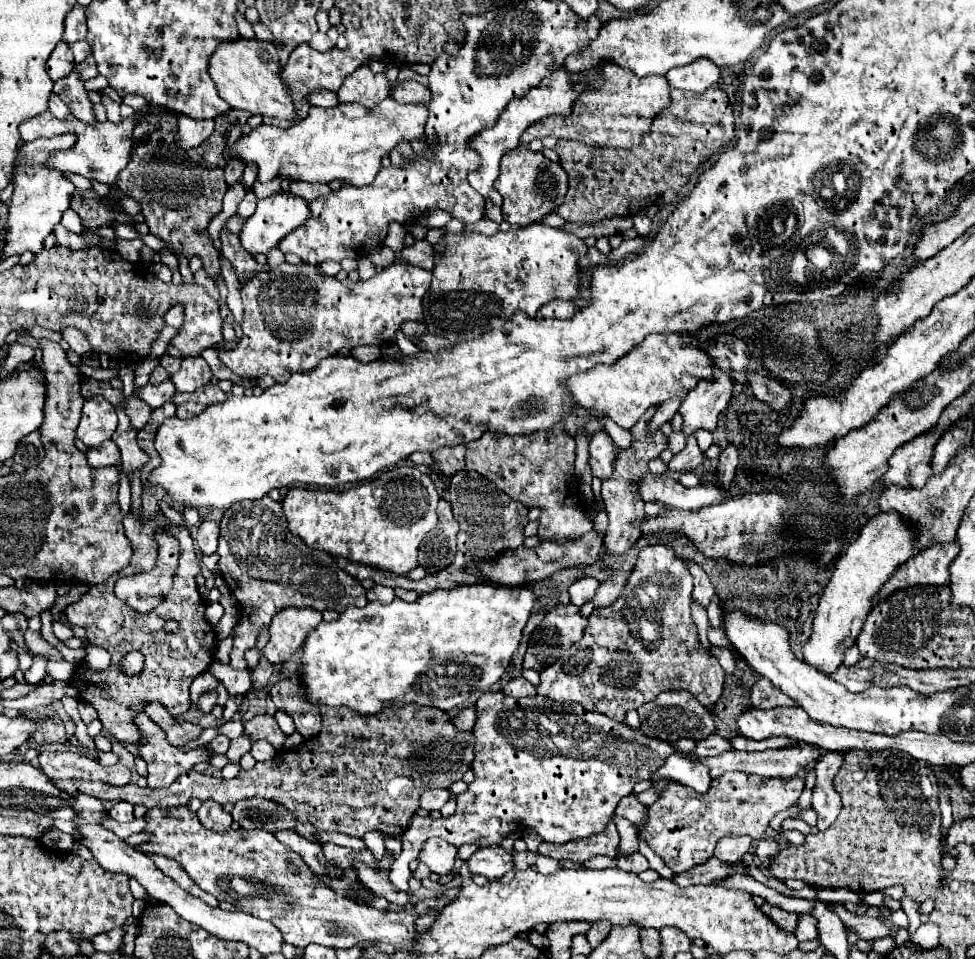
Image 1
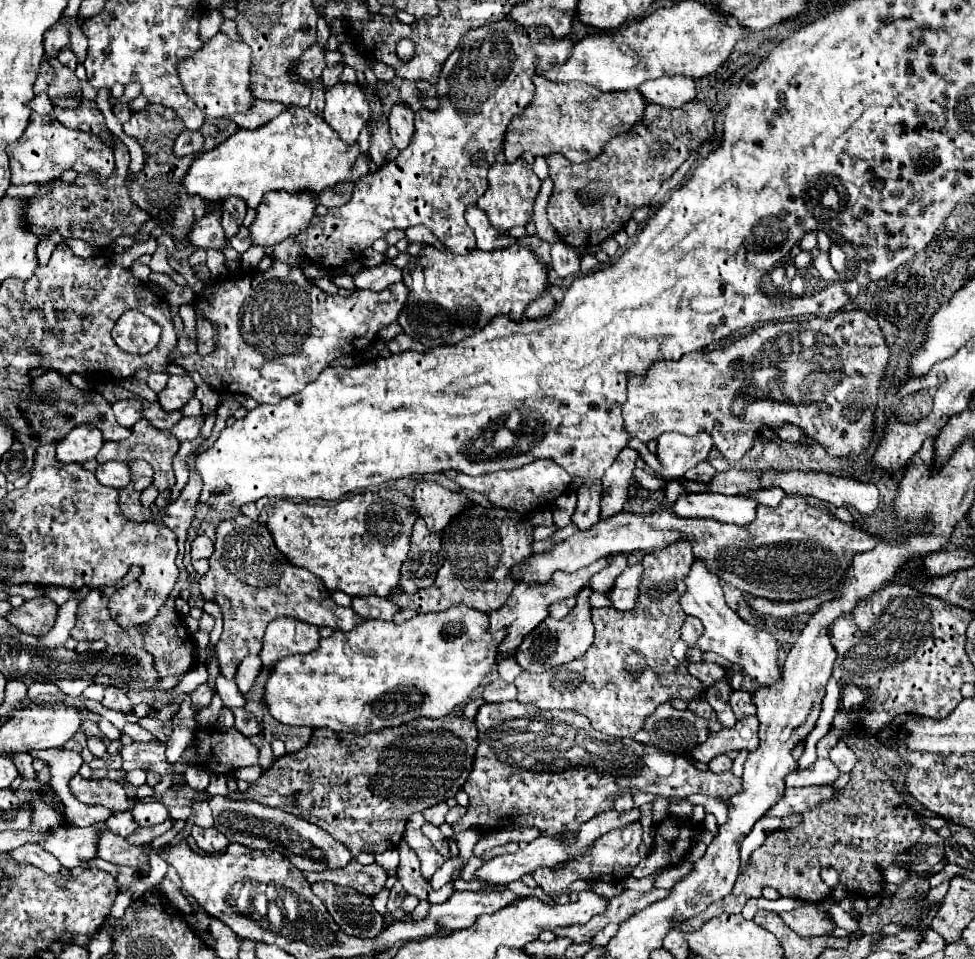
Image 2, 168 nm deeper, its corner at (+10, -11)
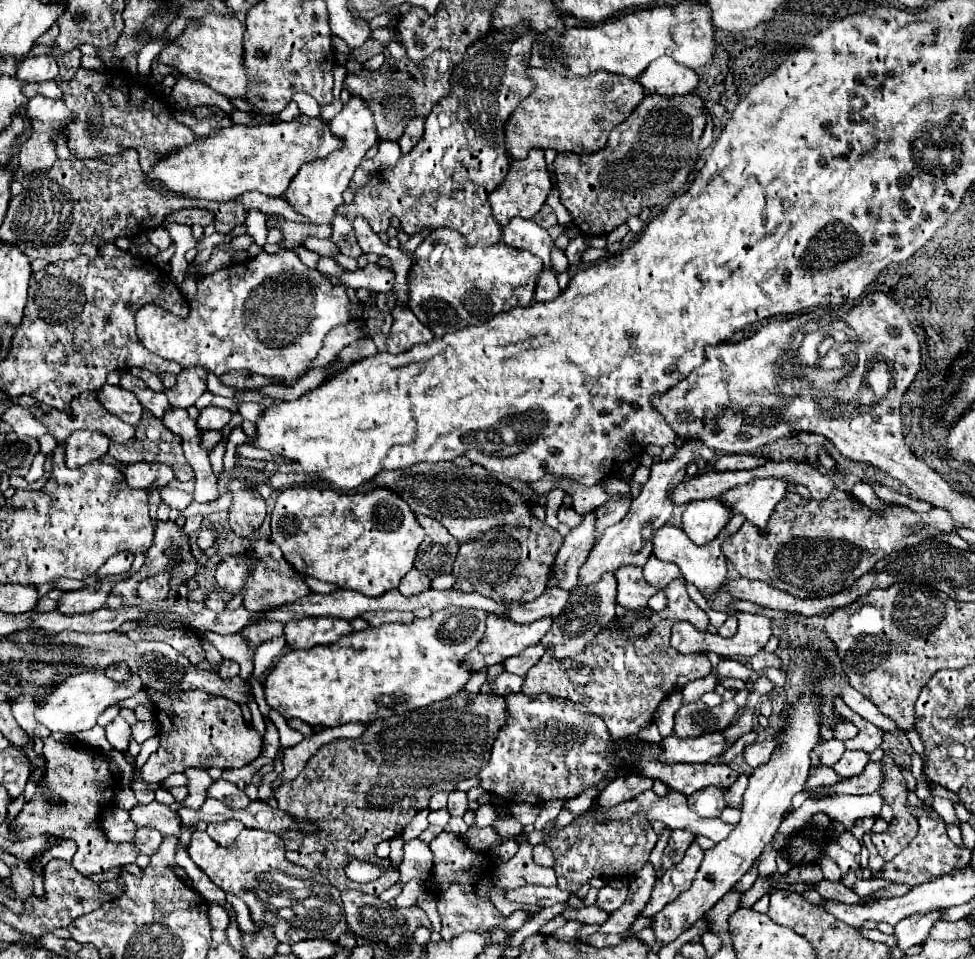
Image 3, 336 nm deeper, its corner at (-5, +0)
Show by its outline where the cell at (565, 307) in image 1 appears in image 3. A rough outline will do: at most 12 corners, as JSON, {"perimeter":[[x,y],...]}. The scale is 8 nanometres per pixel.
{"perimeter":[[544,269],[536,285],[536,301],[560,295],[558,277]]}

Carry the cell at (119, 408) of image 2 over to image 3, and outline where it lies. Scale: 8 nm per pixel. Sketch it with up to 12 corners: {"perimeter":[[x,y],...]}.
{"perimeter":[[106,383],[98,399],[122,421],[136,425],[144,407],[132,391]]}

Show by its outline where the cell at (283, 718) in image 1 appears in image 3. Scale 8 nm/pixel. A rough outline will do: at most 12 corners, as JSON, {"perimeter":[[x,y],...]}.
{"perimeter":[[276,709],[269,717],[275,724],[282,748],[292,747],[304,739],[292,729]]}

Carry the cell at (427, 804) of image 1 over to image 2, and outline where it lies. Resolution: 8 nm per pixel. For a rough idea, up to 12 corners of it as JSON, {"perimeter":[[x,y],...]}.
{"perimeter":[[445,802],[435,804],[423,812],[425,820],[433,826],[445,822],[449,810]]}

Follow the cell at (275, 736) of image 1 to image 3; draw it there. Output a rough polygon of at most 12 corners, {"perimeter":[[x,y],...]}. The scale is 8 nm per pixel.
{"perimeter":[[154,691],[160,749],[140,769],[240,769],[262,733],[204,691]]}

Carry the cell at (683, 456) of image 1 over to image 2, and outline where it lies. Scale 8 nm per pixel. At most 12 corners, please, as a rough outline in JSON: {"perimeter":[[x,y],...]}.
{"perimeter":[[709,462],[685,474],[685,478],[709,484],[715,468]]}

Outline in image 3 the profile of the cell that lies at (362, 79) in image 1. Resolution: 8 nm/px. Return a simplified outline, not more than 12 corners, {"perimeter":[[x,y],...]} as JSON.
{"perimeter":[[350,97],[330,121],[340,153],[304,165],[284,193],[308,223],[332,223],[354,169],[378,141],[374,113]]}

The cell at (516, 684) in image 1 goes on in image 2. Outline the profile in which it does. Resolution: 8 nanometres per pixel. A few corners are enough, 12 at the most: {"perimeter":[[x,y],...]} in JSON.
{"perimeter":[[495,680],[483,690],[485,702],[515,700],[517,688]]}

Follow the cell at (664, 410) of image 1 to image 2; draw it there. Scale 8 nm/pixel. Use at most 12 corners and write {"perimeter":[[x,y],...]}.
{"perimeter":[[625,448],[603,476],[601,520],[627,502],[627,488],[639,458]]}

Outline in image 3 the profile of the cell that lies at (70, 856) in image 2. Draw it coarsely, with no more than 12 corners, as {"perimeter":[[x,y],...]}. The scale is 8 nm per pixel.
{"perimeter":[[106,807],[100,827],[110,843],[134,841],[128,811]]}

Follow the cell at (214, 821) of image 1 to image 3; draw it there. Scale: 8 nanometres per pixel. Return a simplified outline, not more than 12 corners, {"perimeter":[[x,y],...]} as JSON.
{"perimeter":[[240,821],[210,823],[206,833],[230,847],[244,829]]}

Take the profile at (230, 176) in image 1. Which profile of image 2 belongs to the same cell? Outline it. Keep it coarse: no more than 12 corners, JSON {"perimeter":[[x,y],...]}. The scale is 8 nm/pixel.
{"perimeter":[[219,206],[193,222],[189,244],[223,250],[227,244]]}

